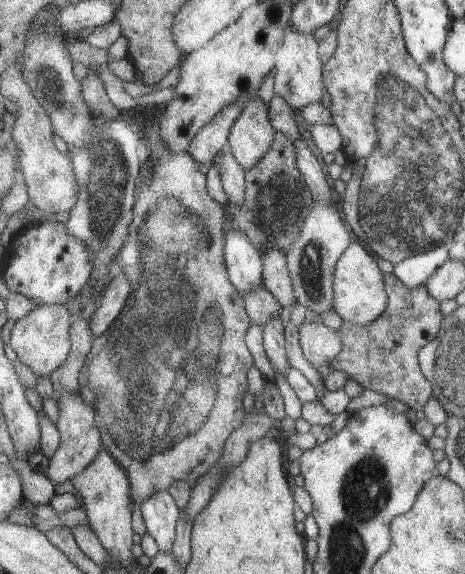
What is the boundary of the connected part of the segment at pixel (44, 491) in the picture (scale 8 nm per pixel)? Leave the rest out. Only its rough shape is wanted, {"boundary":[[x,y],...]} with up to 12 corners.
{"boundary":[[19,460],[24,497],[49,504],[56,494],[51,479]]}

